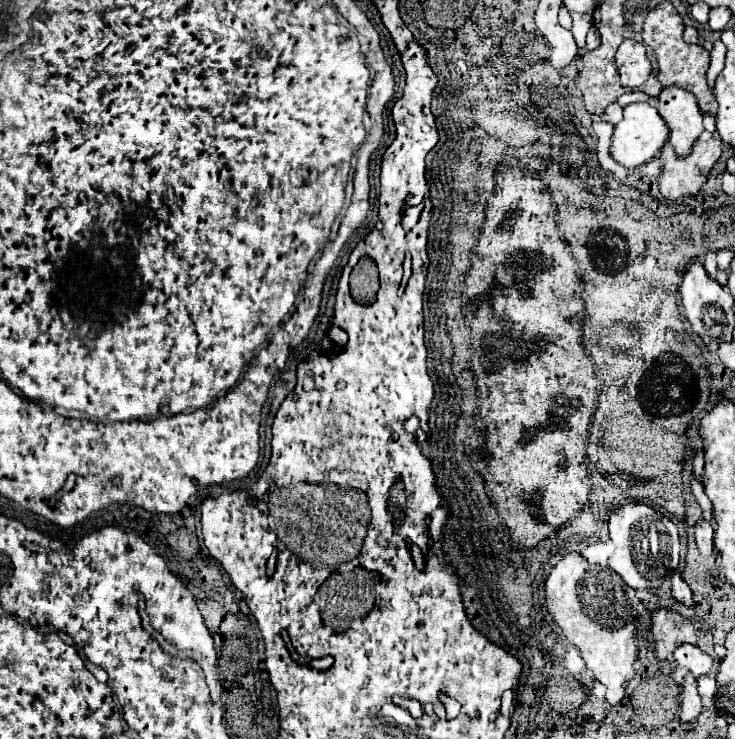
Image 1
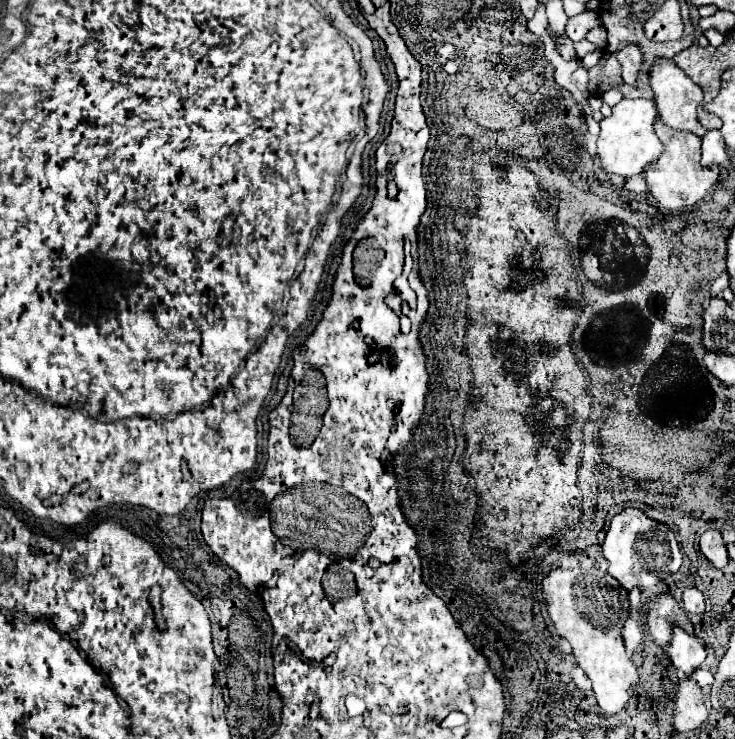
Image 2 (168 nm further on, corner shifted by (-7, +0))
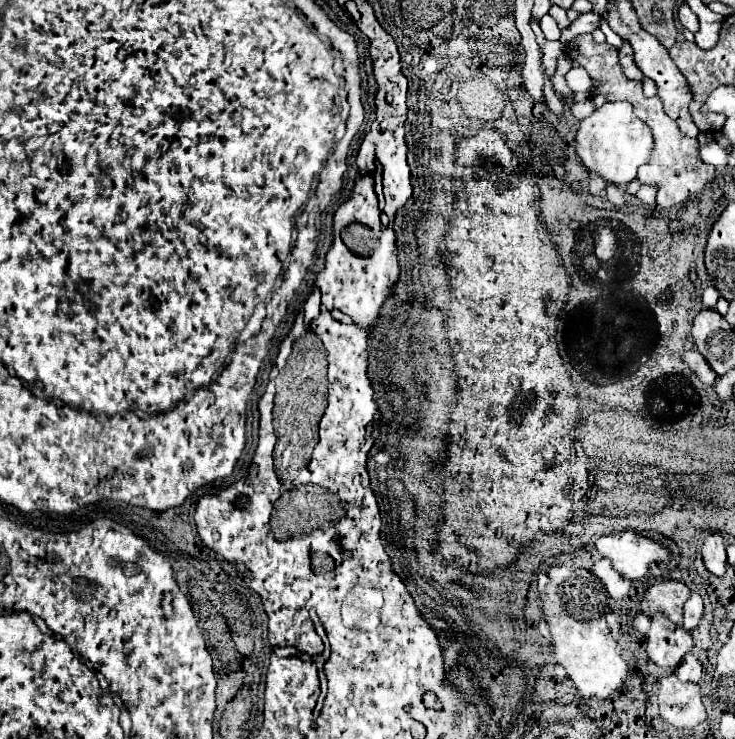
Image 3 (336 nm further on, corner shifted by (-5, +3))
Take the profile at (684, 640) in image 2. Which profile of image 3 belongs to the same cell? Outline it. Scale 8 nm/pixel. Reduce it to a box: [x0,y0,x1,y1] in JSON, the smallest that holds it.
[647,615,693,669]

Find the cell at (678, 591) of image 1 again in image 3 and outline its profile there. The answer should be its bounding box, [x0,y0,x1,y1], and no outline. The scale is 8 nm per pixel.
[683,591,703,631]

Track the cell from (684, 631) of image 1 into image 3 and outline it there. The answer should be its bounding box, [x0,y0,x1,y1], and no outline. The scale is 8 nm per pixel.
[641,581,691,625]

